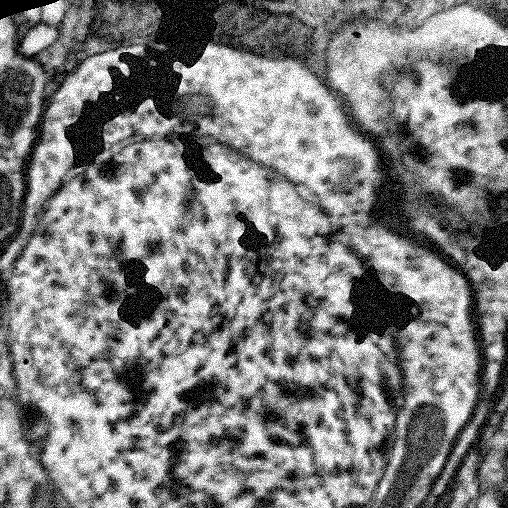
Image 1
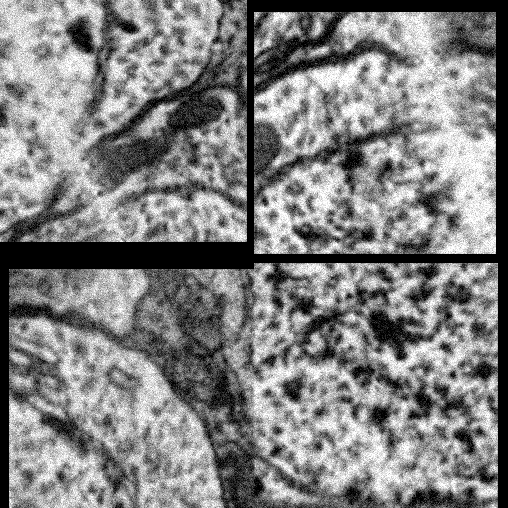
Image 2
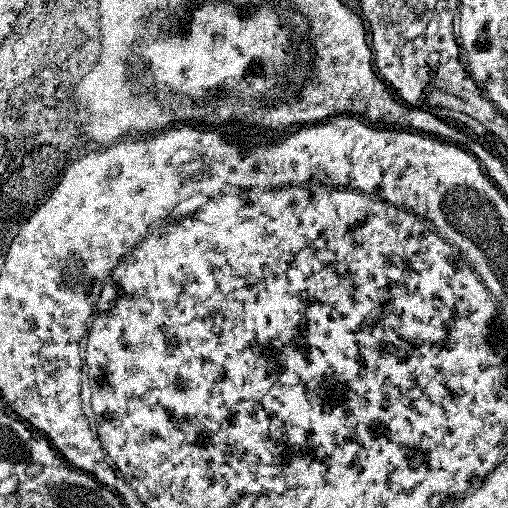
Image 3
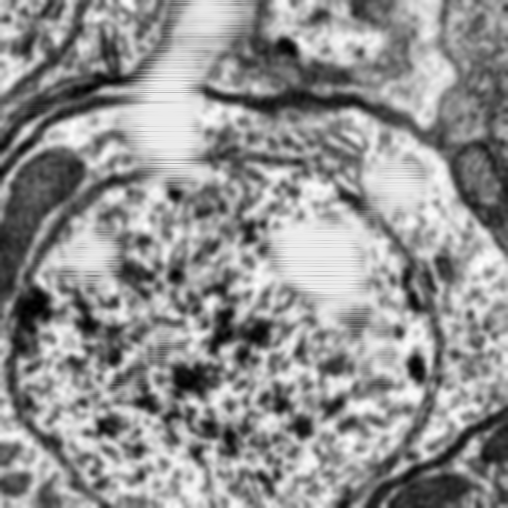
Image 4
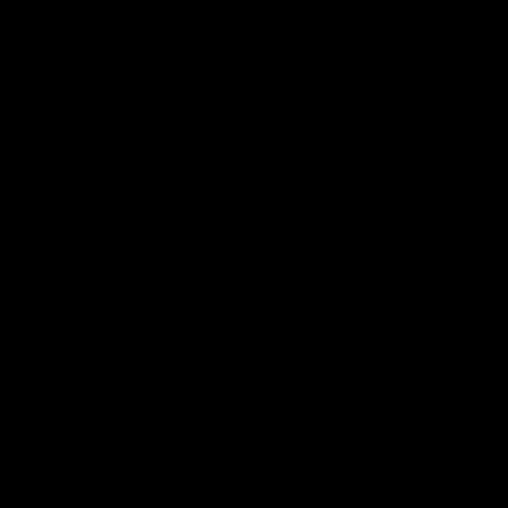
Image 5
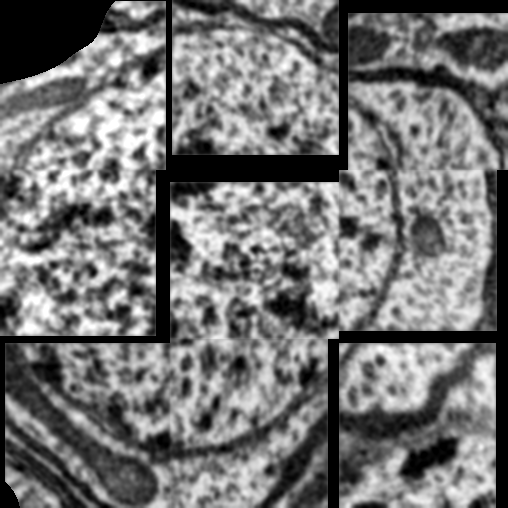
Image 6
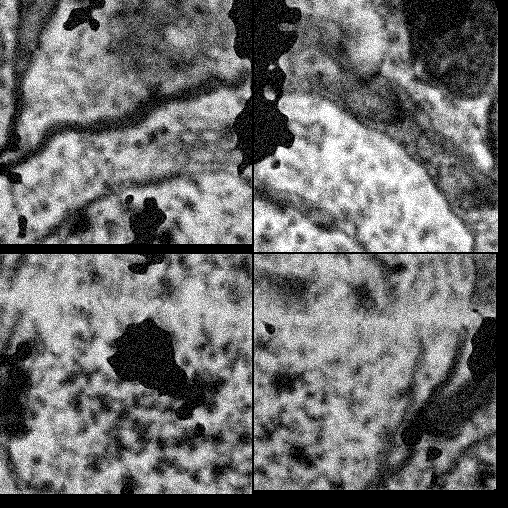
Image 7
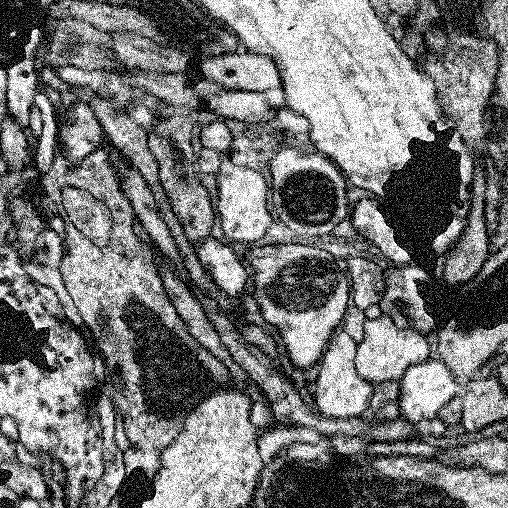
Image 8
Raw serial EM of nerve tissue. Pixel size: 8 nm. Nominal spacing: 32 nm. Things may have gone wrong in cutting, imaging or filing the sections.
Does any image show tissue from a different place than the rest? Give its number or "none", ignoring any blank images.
8

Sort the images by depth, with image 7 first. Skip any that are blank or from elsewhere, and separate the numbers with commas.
7, 2, 4, 3, 1, 6

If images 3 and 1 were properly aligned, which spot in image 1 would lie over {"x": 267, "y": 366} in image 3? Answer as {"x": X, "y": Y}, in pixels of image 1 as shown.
{"x": 206, "y": 328}

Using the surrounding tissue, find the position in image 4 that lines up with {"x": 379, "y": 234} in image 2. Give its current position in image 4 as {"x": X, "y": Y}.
{"x": 188, "y": 272}

